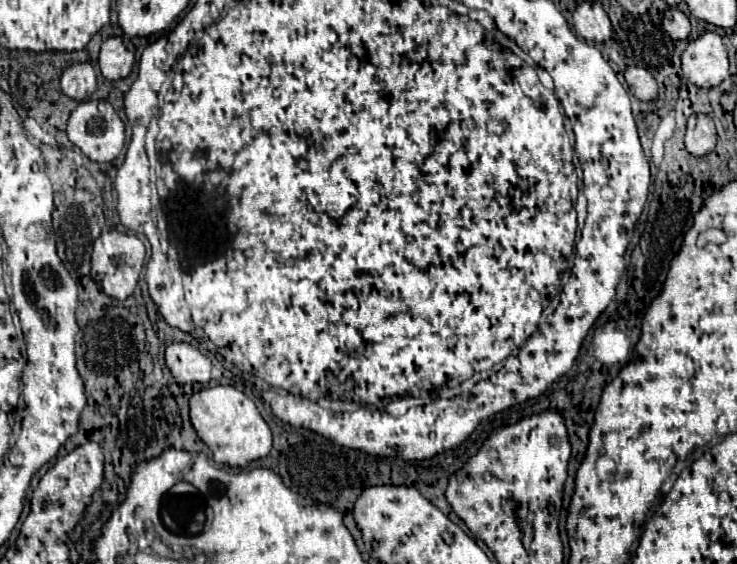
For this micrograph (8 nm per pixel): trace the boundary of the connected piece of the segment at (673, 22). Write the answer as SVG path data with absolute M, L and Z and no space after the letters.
M669 8L665 12L663 28L673 40L685 40L685 38L689 38L689 32L691 32L689 18L679 8Z

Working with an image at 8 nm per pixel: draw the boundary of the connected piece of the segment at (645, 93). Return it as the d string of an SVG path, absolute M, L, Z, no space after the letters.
M629 66L625 70L625 80L627 80L627 86L637 100L651 102L657 98L657 82L645 68Z

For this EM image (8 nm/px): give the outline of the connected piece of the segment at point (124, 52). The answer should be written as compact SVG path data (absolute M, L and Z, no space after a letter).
M111 36L99 52L99 68L107 80L121 80L131 74L135 62L135 46L125 36Z

